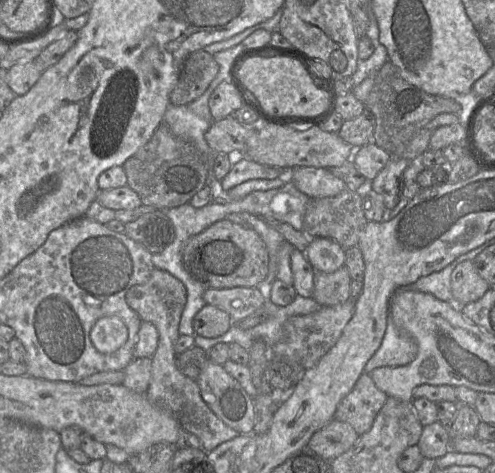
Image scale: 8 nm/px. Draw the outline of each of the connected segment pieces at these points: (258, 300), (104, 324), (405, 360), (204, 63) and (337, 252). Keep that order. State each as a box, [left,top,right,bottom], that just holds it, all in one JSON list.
[[203,287,265,324],[90,316,128,354],[364,312,417,374],[170,49,219,105],[305,237,345,273]]

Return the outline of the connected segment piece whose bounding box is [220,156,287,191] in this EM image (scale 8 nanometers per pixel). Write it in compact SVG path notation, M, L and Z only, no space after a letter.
M235 156L227 175L220 181L225 191L252 179L276 179L284 171L280 168L259 164L247 157Z

